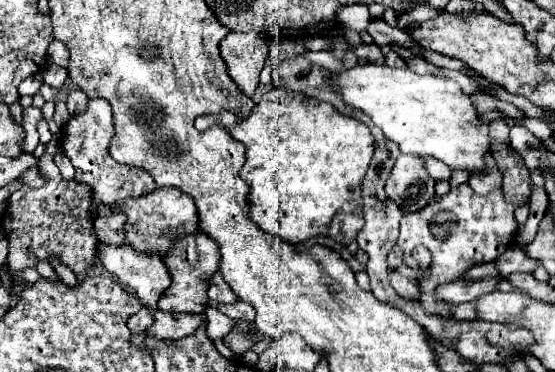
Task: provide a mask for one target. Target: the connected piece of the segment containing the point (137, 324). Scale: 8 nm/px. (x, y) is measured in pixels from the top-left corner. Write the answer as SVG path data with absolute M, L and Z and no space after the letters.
M142 308L142 310L136 312L134 316L130 316L130 320L128 320L128 330L130 330L132 334L144 336L144 330L152 326L152 320L154 320L152 312L148 312L146 308Z

